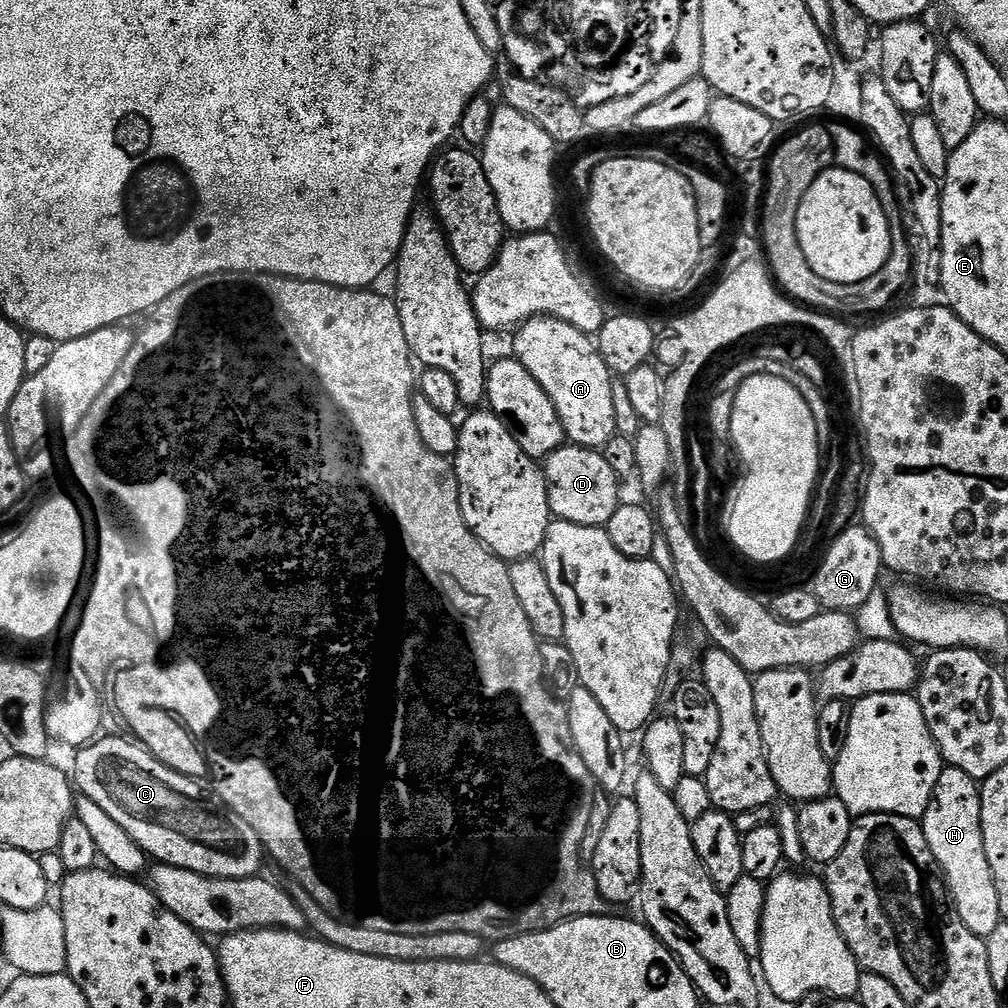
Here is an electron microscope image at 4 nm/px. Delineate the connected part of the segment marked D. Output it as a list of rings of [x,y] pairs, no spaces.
[[[568,442],[550,454],[542,467],[548,483],[550,510],[555,519],[602,528],[607,526],[610,518],[614,518],[614,510],[618,510],[622,502],[622,480],[614,474],[614,470],[610,470],[610,462],[606,462],[603,451]]]

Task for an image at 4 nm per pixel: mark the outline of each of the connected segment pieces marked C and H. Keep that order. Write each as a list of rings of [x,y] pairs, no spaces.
[[[108,736],[81,747],[76,756],[74,784],[90,802],[98,802],[138,846],[148,853],[153,861],[178,866],[182,870],[194,870],[194,874],[213,876],[219,880],[241,880],[261,875],[266,853],[260,835],[242,818],[233,812],[222,810],[219,803],[211,804],[204,797],[200,784],[186,774],[164,765],[135,739],[123,740],[120,736]]]
[[[945,766],[938,778],[938,786],[934,786],[934,794],[930,794],[930,806],[924,811],[922,827],[926,842],[930,842],[930,850],[944,873],[944,882],[958,918],[966,922],[966,930],[975,936],[992,936],[1002,923],[1002,917],[998,886],[982,838],[982,802],[977,780],[963,770]]]

